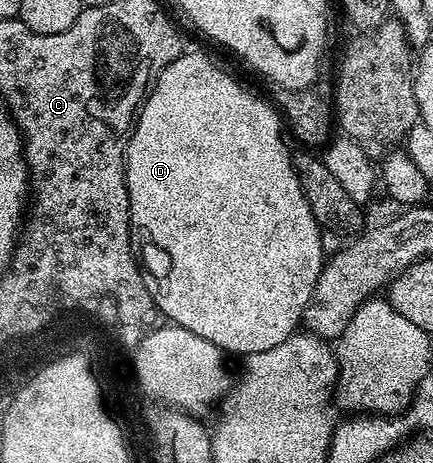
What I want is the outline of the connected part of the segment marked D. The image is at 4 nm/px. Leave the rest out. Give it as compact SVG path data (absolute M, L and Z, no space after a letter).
M184 51L176 61L169 63L169 67L161 71L161 75L152 84L151 92L147 94L147 100L143 102L136 116L127 142L125 164L132 226L136 230L144 229L148 239L161 252L167 253L168 259L171 260L171 266L167 269L167 282L163 285L163 294L160 292L157 297L161 311L169 320L175 320L183 331L193 331L193 335L209 339L209 343L216 350L224 349L227 353L239 353L238 355L269 351L269 347L285 343L285 339L289 339L291 334L300 328L303 313L315 293L317 279L321 275L325 260L321 247L321 226L314 218L303 194L302 183L295 170L293 153L287 150L287 145L283 142L284 122L276 106L272 105L254 97L241 82L234 81L217 62L210 61L205 54Z

